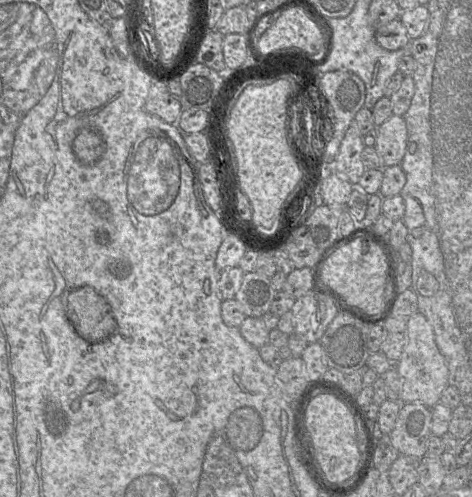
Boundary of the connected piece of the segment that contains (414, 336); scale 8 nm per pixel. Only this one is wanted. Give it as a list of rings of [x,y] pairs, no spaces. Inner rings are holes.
[[[419,311],[407,318],[407,343],[395,368],[402,378],[400,403],[421,403],[432,408],[449,385],[449,370],[438,348],[431,324]]]

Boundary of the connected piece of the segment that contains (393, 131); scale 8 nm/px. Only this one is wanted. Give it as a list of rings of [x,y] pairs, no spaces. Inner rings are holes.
[[[392,115],[377,127],[376,150],[384,167],[400,165],[406,152],[407,126],[404,116]]]

